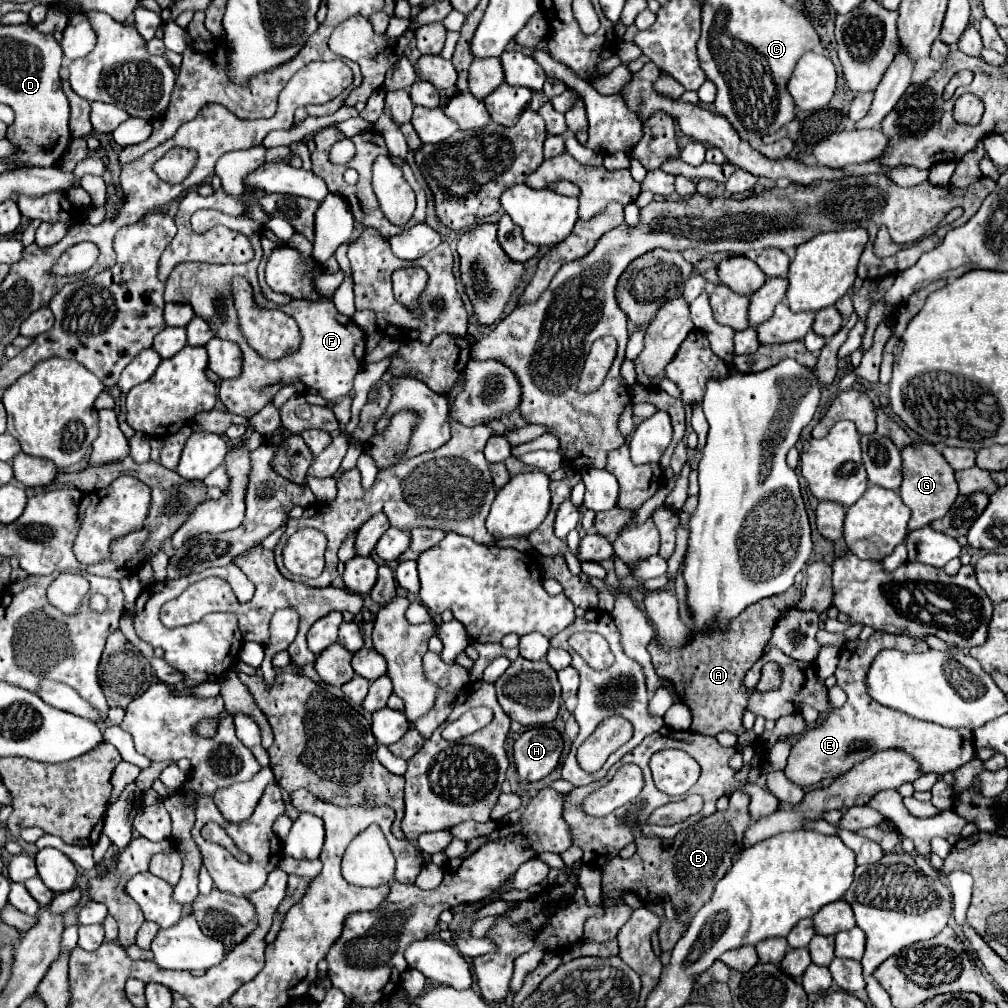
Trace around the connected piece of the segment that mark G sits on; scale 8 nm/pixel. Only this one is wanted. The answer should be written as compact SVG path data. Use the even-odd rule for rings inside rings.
M914 442L912 446L902 450L902 474L904 474L904 480L900 486L900 498L912 510L908 530L924 528L930 522L942 518L956 502L958 482L956 482L954 470L948 466L944 456L928 442Z

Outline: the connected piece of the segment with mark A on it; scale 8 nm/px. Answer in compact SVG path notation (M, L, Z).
M792 586L784 594L770 596L768 600L760 600L748 606L738 618L734 618L726 630L714 632L694 632L694 636L680 648L668 650L656 642L656 638L648 644L648 652L652 656L654 670L660 678L670 680L674 692L692 712L692 726L690 730L704 736L716 736L718 732L732 732L742 736L746 730L742 726L742 714L746 710L750 692L742 684L746 672L752 664L764 654L764 646L768 636L780 618L786 606L798 604L800 600L800 586Z

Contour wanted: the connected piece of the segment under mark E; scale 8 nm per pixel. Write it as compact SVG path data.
M882 630L874 632L866 642L862 640L846 642L842 646L840 662L836 668L836 680L838 680L838 686L848 694L848 700L842 708L830 710L828 716L816 728L806 730L804 736L792 746L788 764L784 768L784 774L788 776L790 782L806 788L806 786L820 784L824 778L838 778L840 774L848 772L856 762L884 748L902 748L904 752L912 754L920 762L924 772L934 772L934 774L956 770L974 758L972 734L964 732L964 738L962 738L962 732L956 728L944 728L940 724L916 720L908 714L902 714L898 710L878 704L866 694L866 686L864 686L866 672L874 656L884 648L898 648L902 652L928 650L924 640L910 638L906 634L888 634Z

